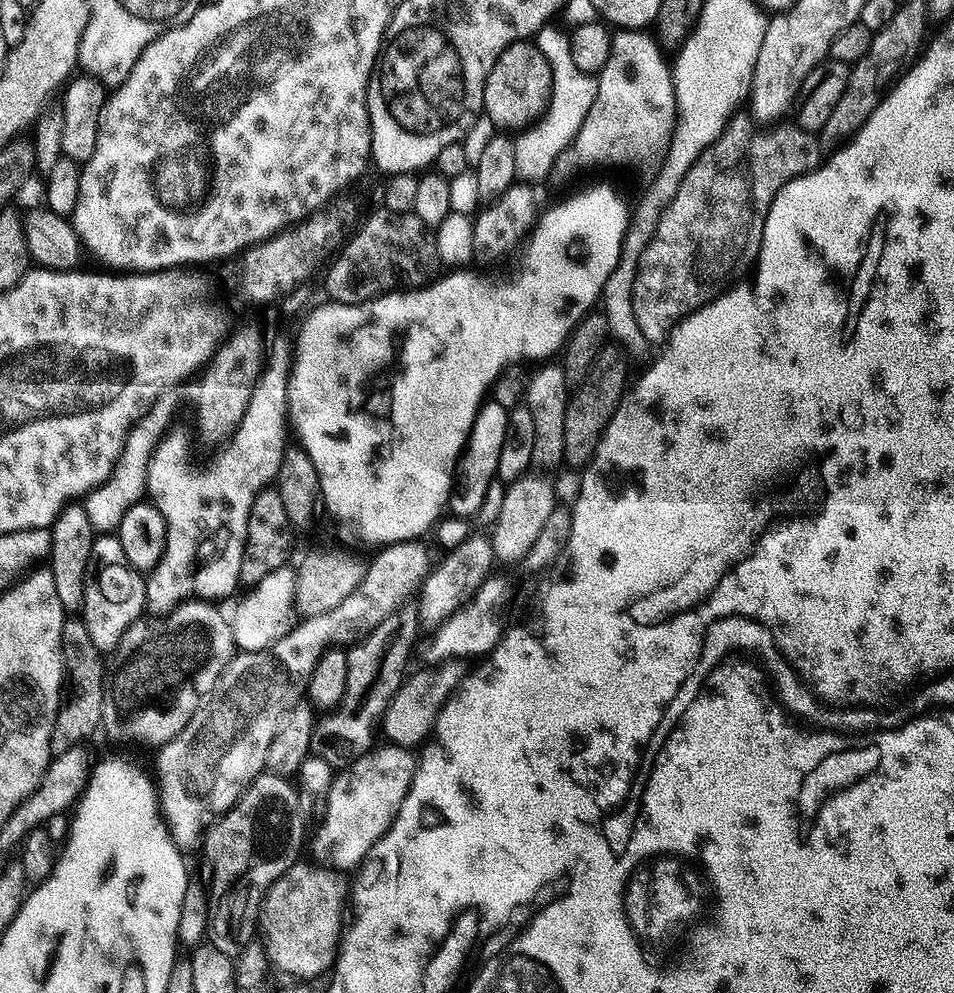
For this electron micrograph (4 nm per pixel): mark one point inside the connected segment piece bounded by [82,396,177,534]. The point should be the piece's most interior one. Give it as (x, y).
(127, 486)

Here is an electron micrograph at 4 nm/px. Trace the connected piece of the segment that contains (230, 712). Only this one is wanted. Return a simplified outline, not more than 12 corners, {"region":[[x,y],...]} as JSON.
{"region":[[383,547],[353,591],[237,651],[156,758],[177,848],[265,771],[329,646],[390,618],[430,571]]}

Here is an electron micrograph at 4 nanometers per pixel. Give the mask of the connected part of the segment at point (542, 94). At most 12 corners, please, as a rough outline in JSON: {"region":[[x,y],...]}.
{"region":[[531,39],[498,54],[483,115],[523,129],[547,107],[550,68]]}

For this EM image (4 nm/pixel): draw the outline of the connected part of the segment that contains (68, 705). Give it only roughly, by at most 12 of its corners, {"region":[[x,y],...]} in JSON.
{"region":[[62,626],[64,687],[50,734],[67,756],[101,727],[106,660]]}

